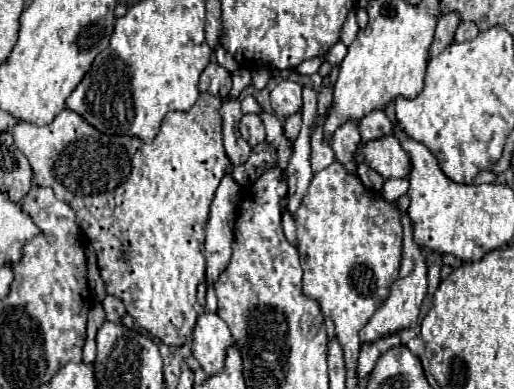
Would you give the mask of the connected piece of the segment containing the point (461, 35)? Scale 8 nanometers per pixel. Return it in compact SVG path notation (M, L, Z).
M462 21L462 23L458 25L458 29L456 29L454 41L456 41L456 43L464 43L464 41L470 41L470 39L474 39L476 35L478 35L478 29L476 29L476 25L474 25L474 23L470 23L470 21Z

